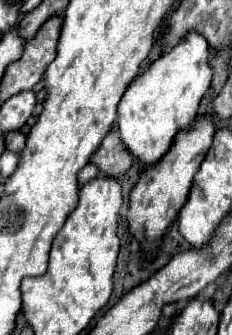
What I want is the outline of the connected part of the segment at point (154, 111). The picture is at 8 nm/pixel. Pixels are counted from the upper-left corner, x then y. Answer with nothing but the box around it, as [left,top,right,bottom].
[118,33,210,165]

